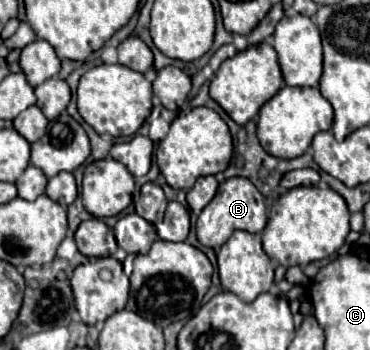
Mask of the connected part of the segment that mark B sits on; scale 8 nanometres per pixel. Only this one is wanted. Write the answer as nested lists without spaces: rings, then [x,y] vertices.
[[[228,178],[226,182],[222,182],[218,186],[214,200],[202,210],[202,214],[196,220],[198,242],[210,248],[220,248],[234,230],[260,232],[264,230],[264,226],[266,226],[266,198],[246,178]]]

